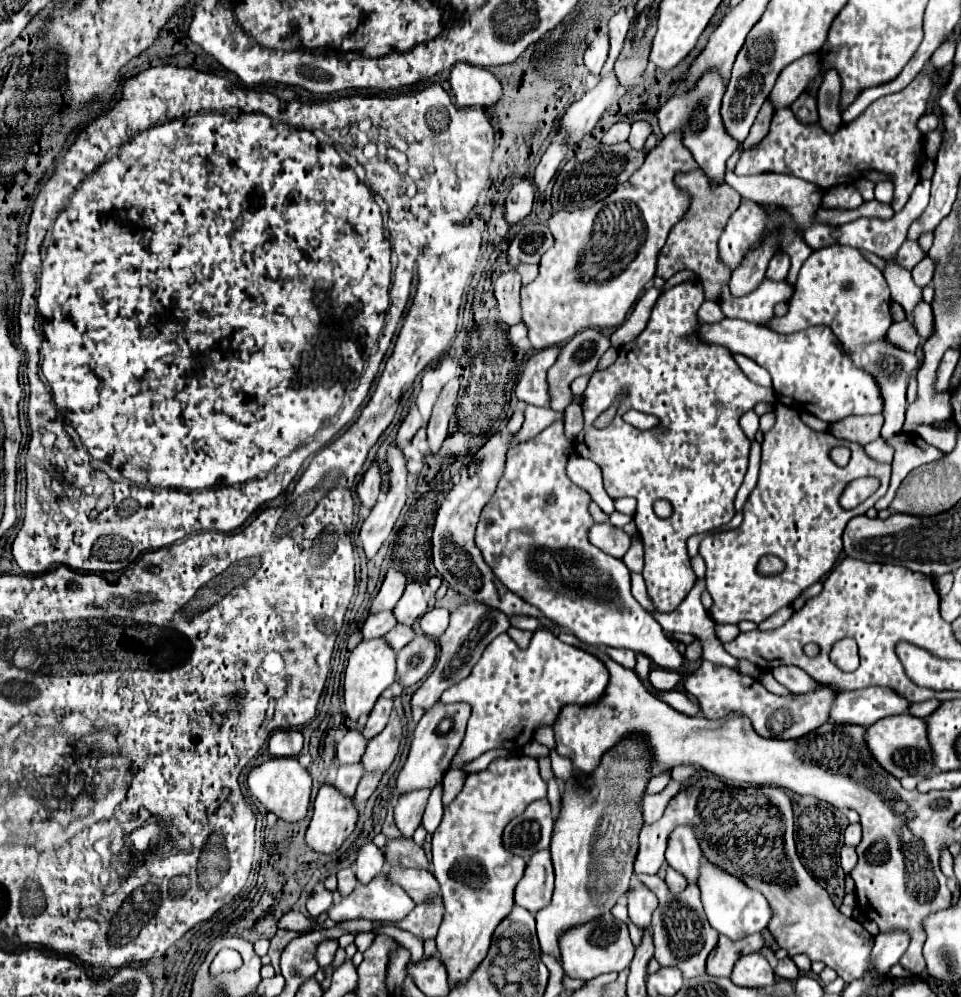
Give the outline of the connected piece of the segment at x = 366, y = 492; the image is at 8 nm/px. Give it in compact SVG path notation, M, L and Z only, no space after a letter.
M374 460L370 464L370 468L366 470L366 474L362 476L362 480L358 482L358 486L356 486L356 492L358 492L358 498L360 498L362 506L372 508L376 504L376 498L380 494L380 484L382 484L380 464L378 464L378 460Z

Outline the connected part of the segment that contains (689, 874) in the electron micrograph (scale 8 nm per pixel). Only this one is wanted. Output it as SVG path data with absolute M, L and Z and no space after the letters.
M676 826L668 838L666 862L678 872L682 872L688 882L696 882L700 858L702 858L702 850L698 846L694 830L688 826Z

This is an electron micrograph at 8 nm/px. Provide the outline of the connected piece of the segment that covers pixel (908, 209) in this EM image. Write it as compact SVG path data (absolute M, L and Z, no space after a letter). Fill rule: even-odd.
M920 180L920 182L924 182L924 184L916 184L918 186L914 190L916 194L912 194L908 204L898 214L894 214L892 218L888 218L888 220L884 220L884 218L860 218L856 222L850 222L848 226L838 226L838 228L834 228L834 226L816 226L816 230L812 230L812 236L804 236L806 242L814 250L824 248L824 246L832 246L832 244L844 244L844 246L852 246L852 248L862 248L862 250L874 252L874 254L878 254L880 258L886 258L886 260L892 258L898 252L898 248L904 244L912 220L918 220L918 216L922 214L922 210L928 204L926 196L930 194L930 180ZM918 192L922 192L922 198L920 198Z

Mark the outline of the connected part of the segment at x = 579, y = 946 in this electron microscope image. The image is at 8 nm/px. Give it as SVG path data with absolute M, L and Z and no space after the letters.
M610 912L586 924L578 924L564 930L558 938L558 946L560 946L560 964L564 968L564 974L578 980L592 980L604 972L620 972L632 962L632 952L634 952L634 944L628 936L626 924L614 918Z

